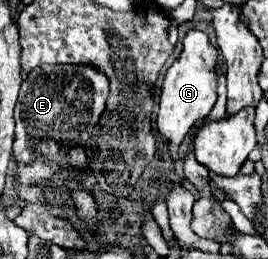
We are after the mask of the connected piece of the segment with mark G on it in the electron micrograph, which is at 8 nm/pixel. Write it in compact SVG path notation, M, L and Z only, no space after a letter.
M191 28L183 38L183 50L179 58L171 64L165 74L161 98L159 98L159 114L157 114L157 130L161 136L169 140L171 156L177 158L177 146L183 142L185 134L191 126L207 116L217 100L217 58L219 50L209 42L209 36L203 30Z

